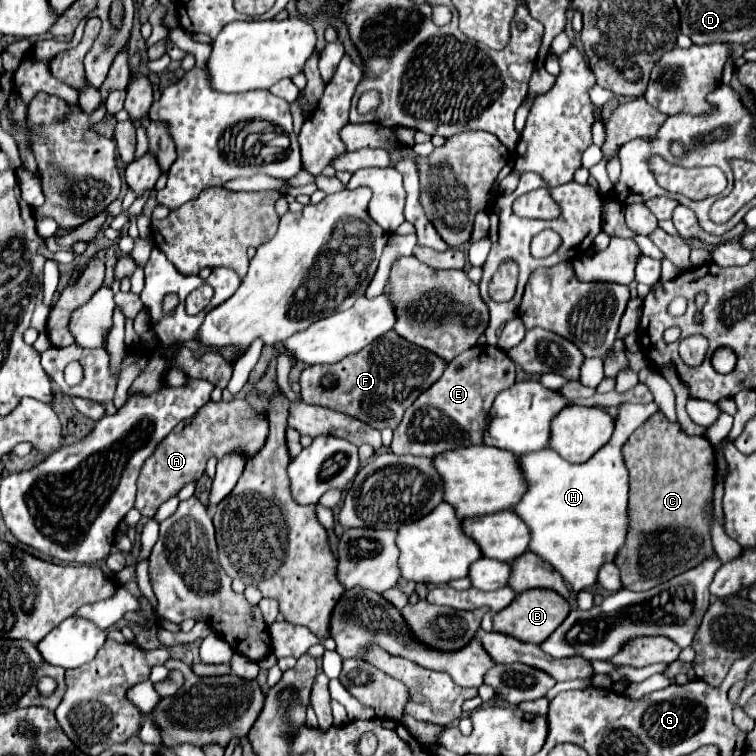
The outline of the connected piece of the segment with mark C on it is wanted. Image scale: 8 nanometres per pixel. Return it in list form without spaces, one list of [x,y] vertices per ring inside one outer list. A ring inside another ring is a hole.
[[[662,412],[652,414],[622,446],[624,464],[628,464],[630,474],[630,500],[628,500],[628,536],[620,554],[616,554],[614,564],[620,570],[622,586],[634,592],[650,590],[674,576],[698,566],[708,558],[712,548],[710,524],[704,516],[706,504],[712,500],[714,490],[714,470],[716,456],[712,444],[704,436],[686,436],[680,424],[672,424]]]

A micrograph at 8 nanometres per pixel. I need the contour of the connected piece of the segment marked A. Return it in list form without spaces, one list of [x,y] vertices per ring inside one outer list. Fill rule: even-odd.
[[[246,400],[232,402],[206,402],[190,420],[180,422],[156,448],[156,452],[144,462],[138,476],[138,496],[134,508],[140,510],[142,516],[152,518],[160,504],[164,504],[172,494],[176,494],[186,482],[196,480],[204,474],[206,460],[216,456],[218,460],[234,450],[242,448],[248,456],[254,456],[268,436],[268,422],[258,414],[250,412]]]

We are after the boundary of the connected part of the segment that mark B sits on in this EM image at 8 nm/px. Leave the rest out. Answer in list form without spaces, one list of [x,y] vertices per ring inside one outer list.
[[[530,588],[528,592],[520,592],[516,596],[516,600],[504,608],[504,612],[494,614],[494,630],[514,636],[522,642],[530,642],[530,644],[542,644],[568,616],[570,606],[568,600],[562,598],[558,592],[552,592],[548,588]]]

